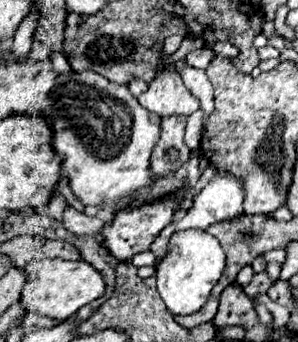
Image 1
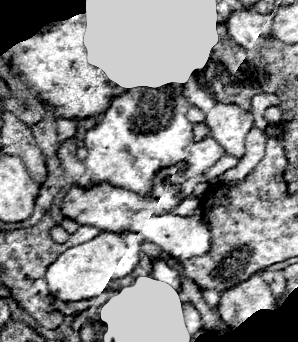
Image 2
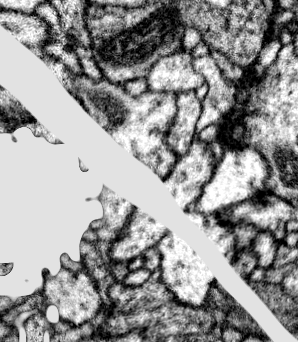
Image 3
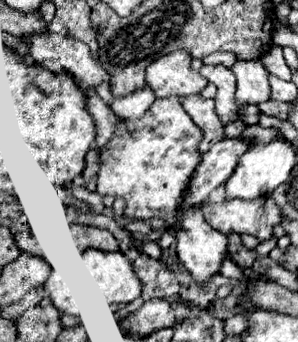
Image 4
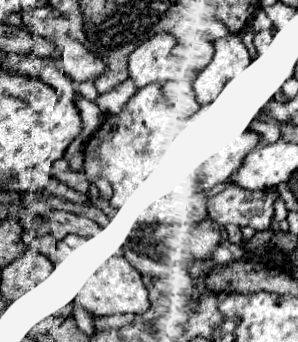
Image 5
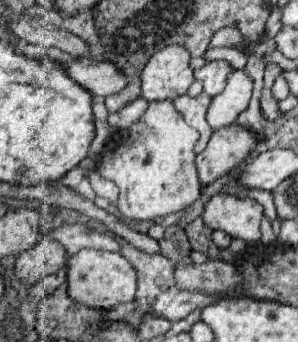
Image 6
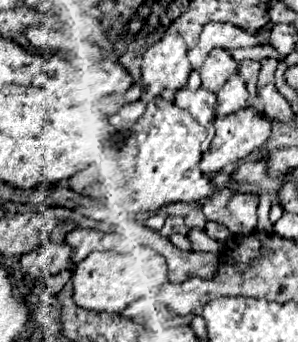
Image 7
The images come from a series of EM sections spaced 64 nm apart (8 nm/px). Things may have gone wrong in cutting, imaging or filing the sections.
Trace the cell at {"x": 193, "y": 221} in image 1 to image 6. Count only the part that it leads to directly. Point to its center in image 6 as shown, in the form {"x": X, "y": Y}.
{"x": 266, "y": 171}

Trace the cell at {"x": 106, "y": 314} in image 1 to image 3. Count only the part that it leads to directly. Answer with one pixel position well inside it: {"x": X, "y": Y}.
{"x": 140, "y": 307}

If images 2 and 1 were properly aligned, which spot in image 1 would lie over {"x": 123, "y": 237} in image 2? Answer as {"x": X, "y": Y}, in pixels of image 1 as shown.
{"x": 186, "y": 219}

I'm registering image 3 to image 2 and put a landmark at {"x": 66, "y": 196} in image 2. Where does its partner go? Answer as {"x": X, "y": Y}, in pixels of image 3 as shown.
{"x": 103, "y": 258}

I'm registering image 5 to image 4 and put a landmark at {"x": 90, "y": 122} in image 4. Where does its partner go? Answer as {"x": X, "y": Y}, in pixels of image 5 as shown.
{"x": 71, "y": 111}

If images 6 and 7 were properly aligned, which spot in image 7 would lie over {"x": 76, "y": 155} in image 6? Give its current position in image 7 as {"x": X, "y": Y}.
{"x": 79, "y": 161}

